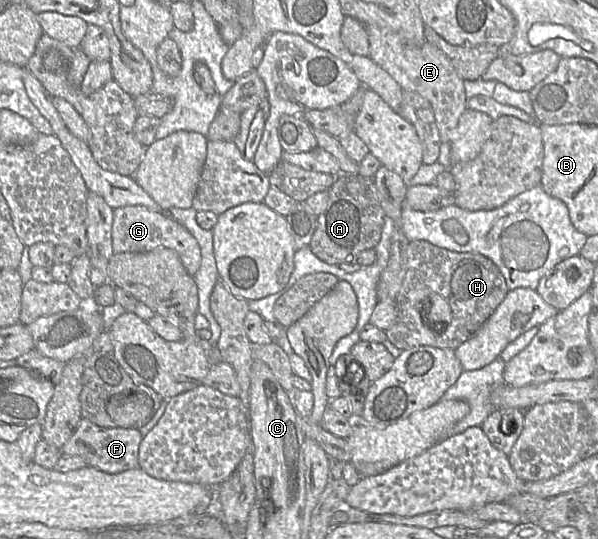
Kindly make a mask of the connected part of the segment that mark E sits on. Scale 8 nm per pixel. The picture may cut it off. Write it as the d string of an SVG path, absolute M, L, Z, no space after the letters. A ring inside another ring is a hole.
M372 25L365 26L369 40L368 57L385 70L403 91L418 93L430 102L441 142L450 144L456 137L459 118L468 108L464 80L457 74L450 60L428 42L421 47L409 46L390 30Z

